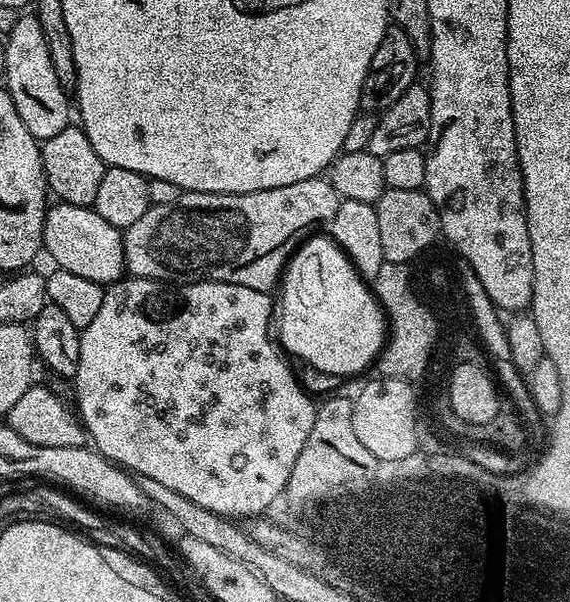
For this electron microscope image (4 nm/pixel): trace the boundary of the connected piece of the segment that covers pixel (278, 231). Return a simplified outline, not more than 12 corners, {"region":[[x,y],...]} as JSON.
{"region":[[325,177],[188,190],[124,230],[136,278],[267,292],[336,216]]}

